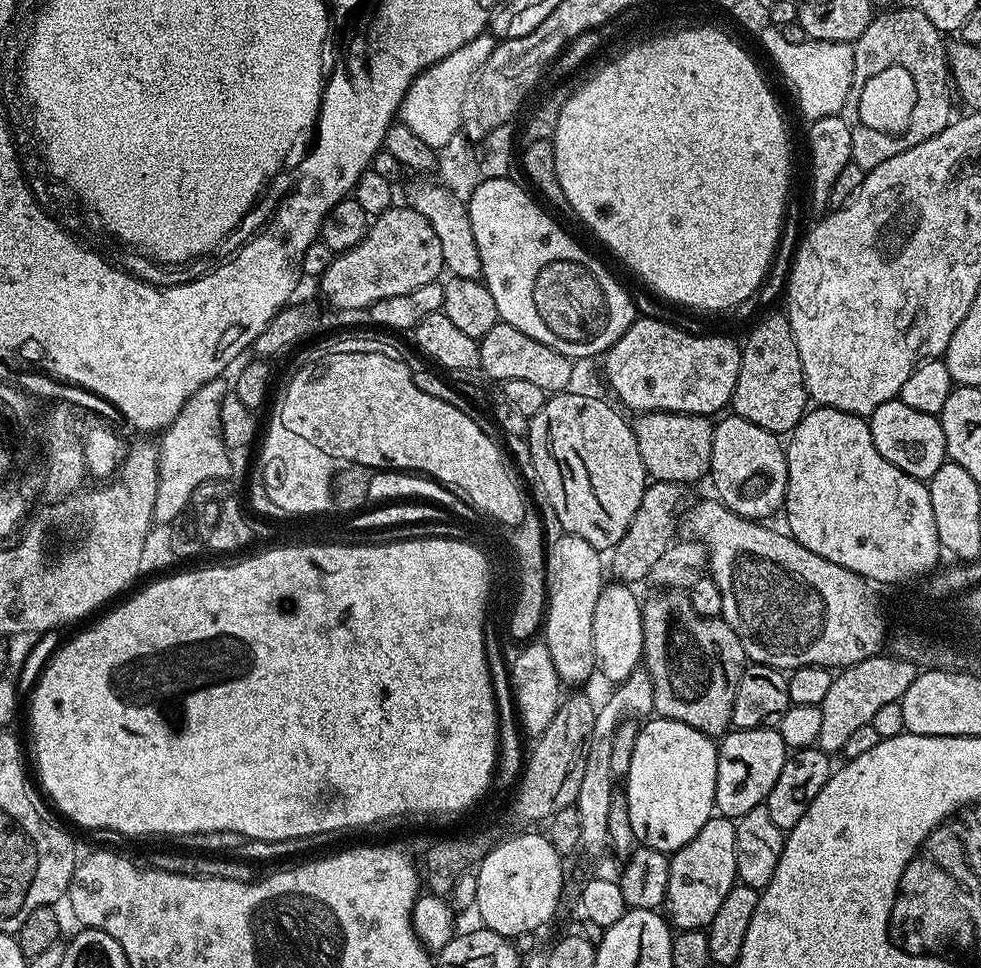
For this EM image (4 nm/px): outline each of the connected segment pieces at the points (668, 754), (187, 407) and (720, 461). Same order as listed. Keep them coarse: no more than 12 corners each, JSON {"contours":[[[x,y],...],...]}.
{"contours":[[[686,722],[637,731],[628,824],[671,854],[714,814],[718,744]],[[227,375],[206,382],[158,440],[157,521],[232,468],[220,407]],[[715,421],[710,481],[734,514],[783,509],[788,453],[777,433]]]}

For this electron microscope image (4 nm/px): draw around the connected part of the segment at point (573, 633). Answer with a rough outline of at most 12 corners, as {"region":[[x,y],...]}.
{"region":[[539,501],[546,537],[542,640],[561,685],[596,668],[601,549],[565,534]]}

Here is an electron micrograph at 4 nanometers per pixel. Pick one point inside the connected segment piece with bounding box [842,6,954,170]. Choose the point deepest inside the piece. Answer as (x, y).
(905, 37)

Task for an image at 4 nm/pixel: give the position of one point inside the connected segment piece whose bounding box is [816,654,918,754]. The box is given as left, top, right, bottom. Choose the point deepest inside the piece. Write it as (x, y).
(857, 692)

